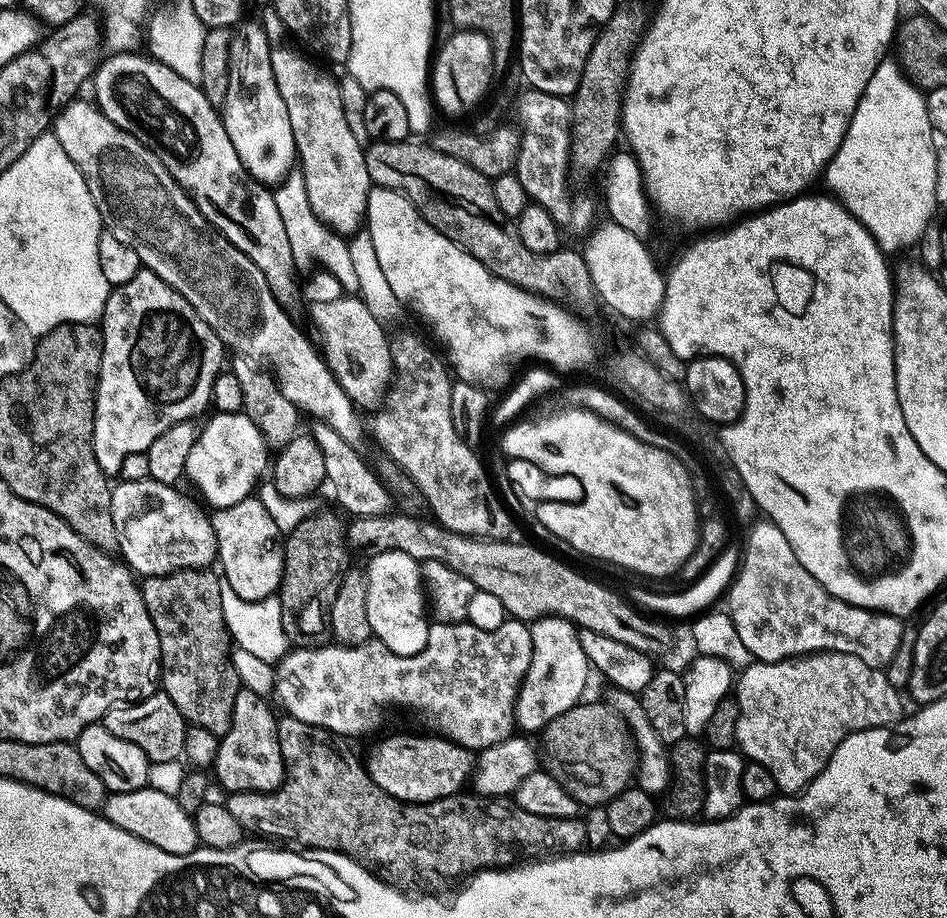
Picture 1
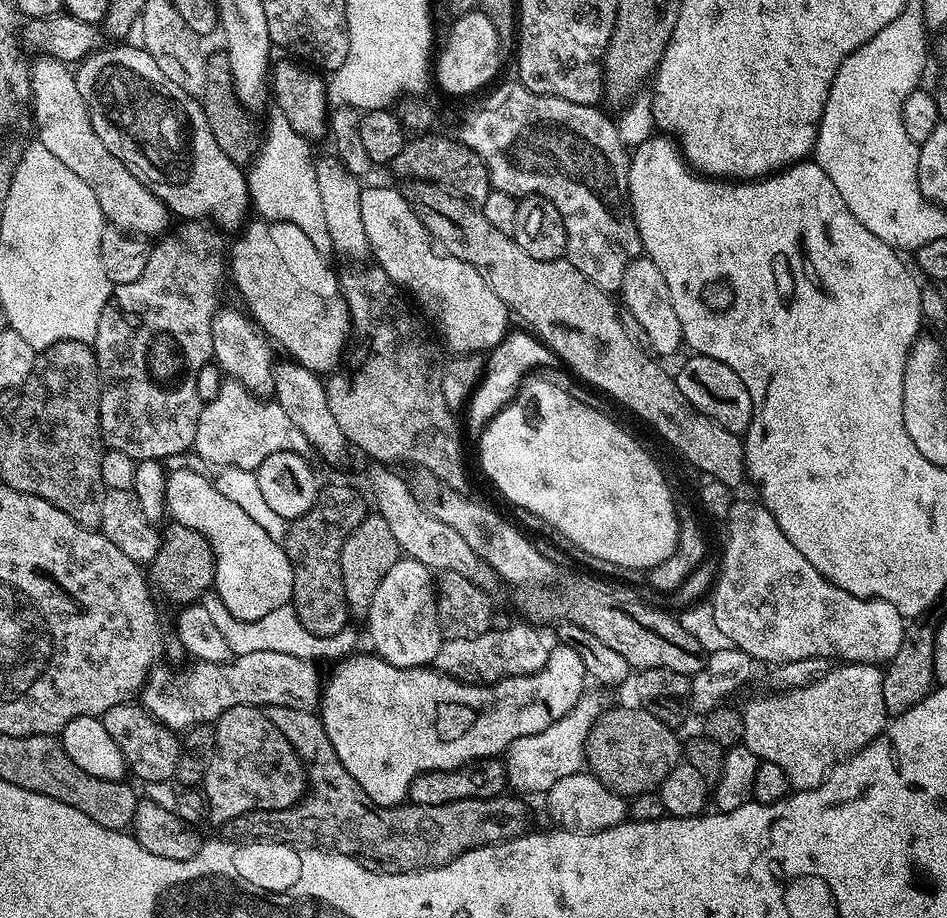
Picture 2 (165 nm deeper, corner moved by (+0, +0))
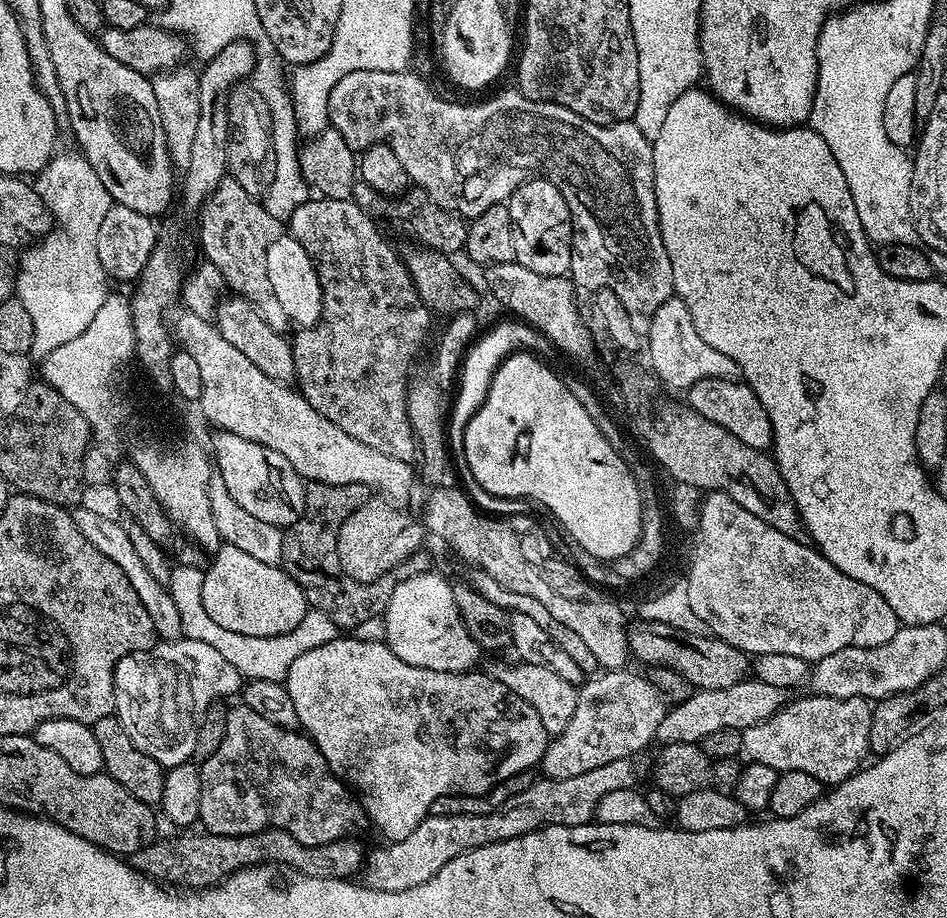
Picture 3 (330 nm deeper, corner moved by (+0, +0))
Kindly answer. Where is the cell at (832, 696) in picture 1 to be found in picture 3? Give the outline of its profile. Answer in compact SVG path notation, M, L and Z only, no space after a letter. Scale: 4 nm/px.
M804 694L801 700L793 699L784 705L770 718L758 722L754 726L743 729L744 746L743 755L749 761L762 766L774 766L776 772L789 772L802 770L806 774L814 774L826 786L835 786L848 780L860 771L865 763L864 755L869 755L870 749L870 718L873 705L860 696L854 698L826 698Z

